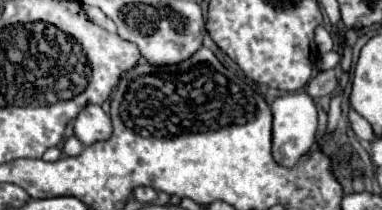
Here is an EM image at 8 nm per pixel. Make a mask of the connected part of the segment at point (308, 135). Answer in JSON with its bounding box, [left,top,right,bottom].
[272,93,316,167]

